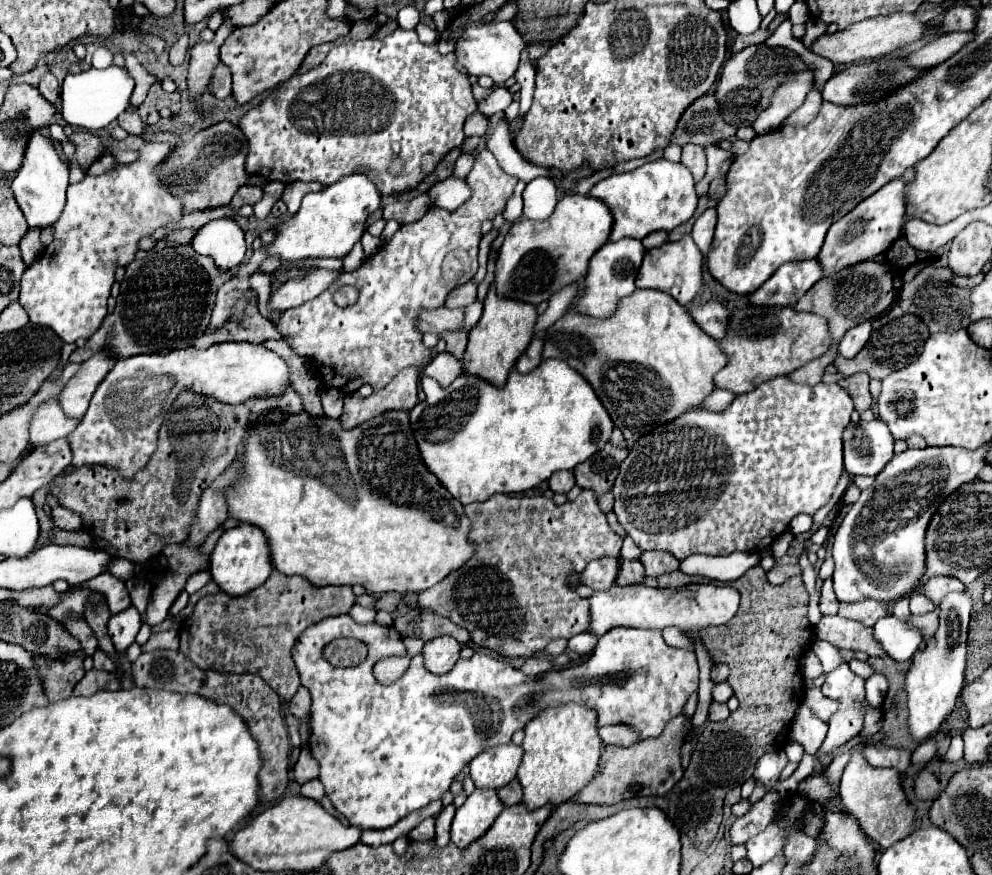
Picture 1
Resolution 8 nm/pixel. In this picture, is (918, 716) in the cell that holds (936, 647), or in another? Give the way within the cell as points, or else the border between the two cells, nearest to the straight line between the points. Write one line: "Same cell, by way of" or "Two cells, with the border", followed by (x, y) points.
Same cell, by way of (931, 682)

